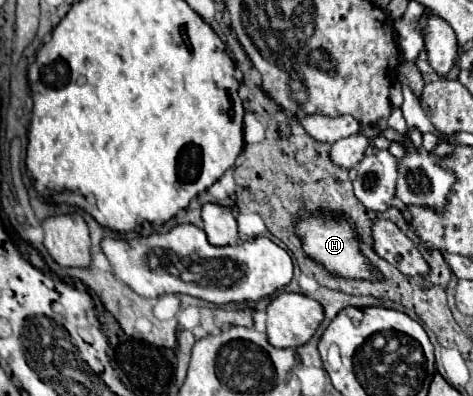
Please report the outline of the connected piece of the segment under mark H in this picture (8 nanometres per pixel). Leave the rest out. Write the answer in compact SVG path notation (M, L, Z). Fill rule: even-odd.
M311 216L307 220L301 220L297 224L297 234L301 234L303 238L303 250L309 258L321 262L329 272L337 274L337 276L345 276L345 278L379 278L377 272L373 272L369 268L369 264L365 262L365 258L361 256L359 248L357 248L357 240L353 234L353 228L347 220L341 220L339 224L333 222L329 216Z

